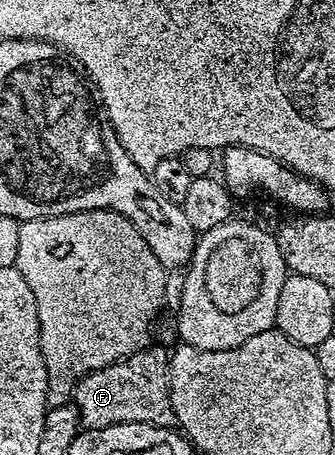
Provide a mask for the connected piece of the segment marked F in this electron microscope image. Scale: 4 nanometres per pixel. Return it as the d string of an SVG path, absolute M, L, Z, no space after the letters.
M153 342L140 348L135 354L131 354L122 360L116 360L115 363L103 366L83 377L73 387L71 397L71 404L77 410L80 427L88 430L119 426L120 424L150 424L160 428L173 428L177 424L177 419L175 418L175 406L171 406L171 394L169 393L170 355L171 352L168 347L166 349L160 348L156 342Z

